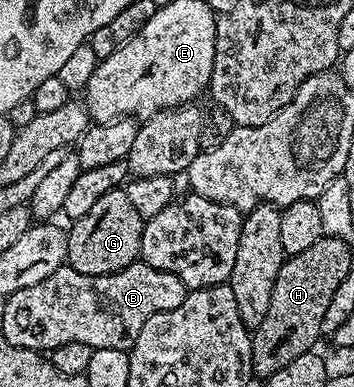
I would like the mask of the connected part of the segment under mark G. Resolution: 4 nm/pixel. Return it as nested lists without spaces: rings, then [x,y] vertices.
[[[123,189],[105,193],[86,217],[75,220],[68,231],[68,262],[78,273],[113,275],[140,259],[145,220],[138,217]]]

